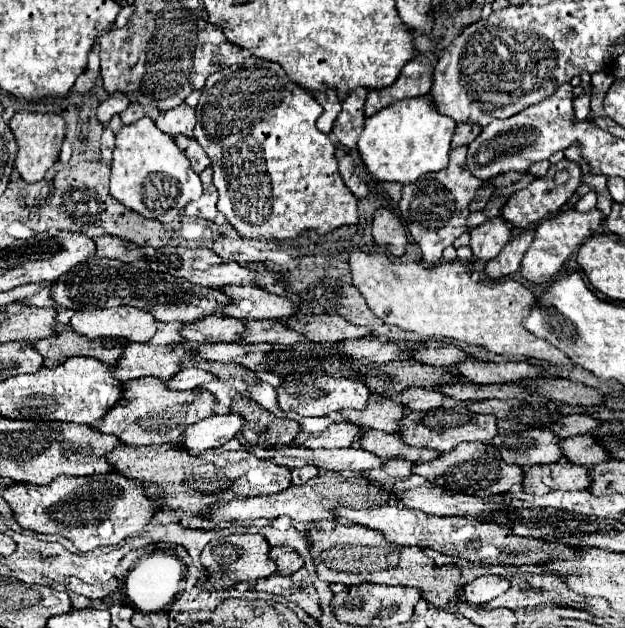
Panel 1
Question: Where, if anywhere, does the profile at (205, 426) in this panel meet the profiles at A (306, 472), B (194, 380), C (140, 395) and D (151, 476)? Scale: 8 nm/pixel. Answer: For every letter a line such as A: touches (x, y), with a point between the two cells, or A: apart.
A: apart
B: apart
C: touches (194, 423)
D: touches (198, 453)

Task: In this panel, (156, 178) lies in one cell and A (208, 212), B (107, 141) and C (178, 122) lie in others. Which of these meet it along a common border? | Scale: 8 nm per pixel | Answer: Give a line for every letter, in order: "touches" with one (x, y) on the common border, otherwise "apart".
A: touches (199, 196)
B: touches (113, 149)
C: touches (163, 131)

